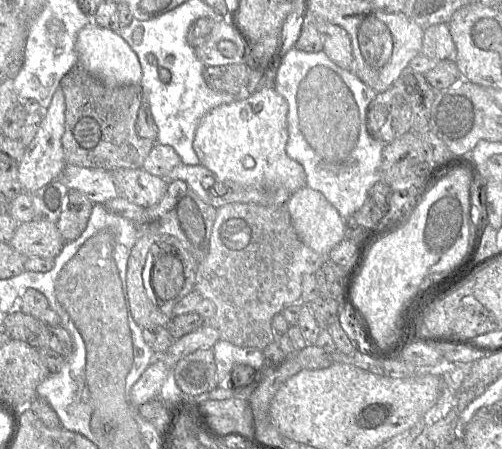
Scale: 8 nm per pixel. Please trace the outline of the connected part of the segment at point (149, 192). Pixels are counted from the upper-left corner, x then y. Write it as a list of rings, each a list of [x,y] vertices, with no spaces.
[[[118,168],[106,171],[111,171],[114,184],[118,191],[118,196],[144,208],[150,207],[162,199],[166,193],[167,184],[169,182],[166,178],[152,175],[142,168]]]

